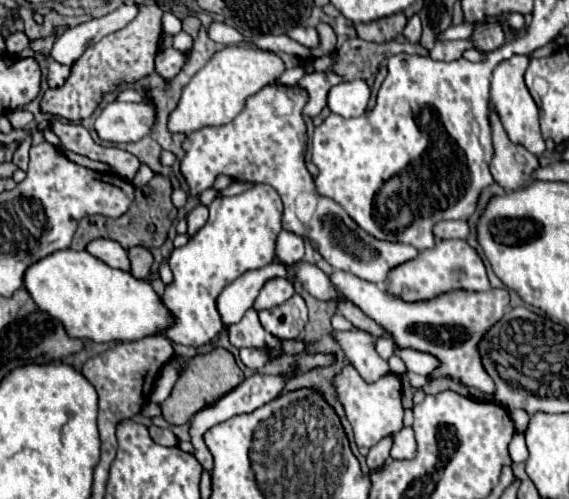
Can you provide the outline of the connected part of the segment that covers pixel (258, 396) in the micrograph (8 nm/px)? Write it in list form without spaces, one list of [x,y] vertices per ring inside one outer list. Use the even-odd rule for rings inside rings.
[[[254,374],[254,376],[246,378],[238,388],[234,388],[232,392],[228,392],[228,396],[222,396],[214,406],[208,406],[208,408],[200,410],[200,412],[192,418],[192,422],[190,422],[190,434],[192,434],[192,444],[194,444],[194,448],[196,448],[194,456],[198,458],[198,462],[204,466],[204,470],[210,472],[212,466],[214,466],[214,460],[212,460],[210,450],[208,450],[208,448],[204,446],[204,442],[202,442],[202,434],[204,434],[210,426],[216,426],[216,424],[220,424],[220,422],[224,422],[224,420],[228,420],[228,418],[232,418],[232,416],[254,412],[256,408],[260,408],[260,406],[264,406],[266,402],[274,400],[276,394],[282,390],[282,386],[284,386],[284,378],[282,378],[282,376],[262,376],[262,374]]]

